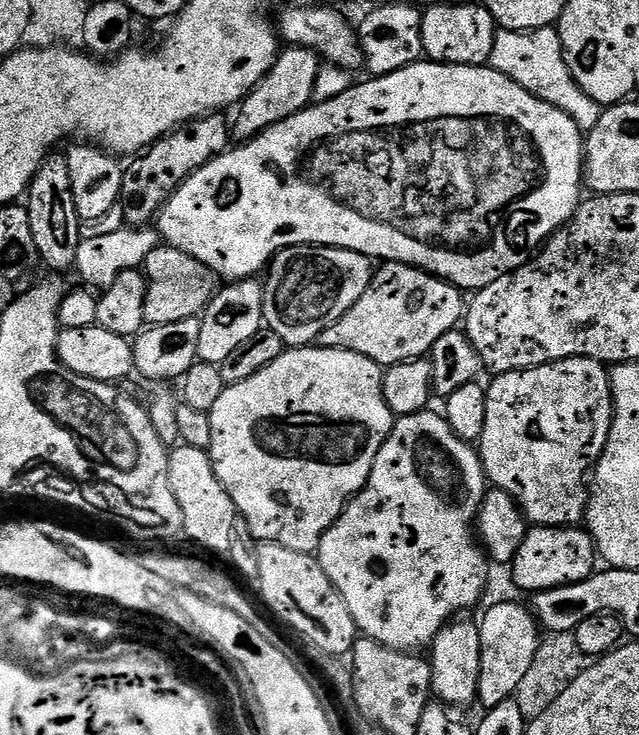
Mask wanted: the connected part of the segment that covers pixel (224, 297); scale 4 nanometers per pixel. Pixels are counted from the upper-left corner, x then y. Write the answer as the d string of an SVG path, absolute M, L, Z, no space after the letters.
M259 279L237 280L223 285L224 289L217 291L208 307L202 313L202 323L198 334L197 357L206 364L221 364L241 344L247 342L250 337L264 324L264 285Z

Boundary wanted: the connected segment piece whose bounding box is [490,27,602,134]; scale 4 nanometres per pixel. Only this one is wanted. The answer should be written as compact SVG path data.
M555 27L536 28L533 32L497 31L490 64L542 102L565 112L580 128L581 133L587 134L598 122L602 106L594 102L594 98L590 98L590 94L586 94L586 90L582 90L582 86L578 86L570 74L560 34Z

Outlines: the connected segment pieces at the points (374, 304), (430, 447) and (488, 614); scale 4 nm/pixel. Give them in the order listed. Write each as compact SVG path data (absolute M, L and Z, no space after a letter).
M390 264L375 269L370 286L338 322L320 335L321 348L345 348L362 354L381 366L419 360L431 353L442 334L453 331L466 312L461 289L439 276L432 276L409 264Z
M432 411L415 412L409 416L399 417L393 423L391 434L374 458L368 484L357 496L348 501L344 513L337 518L334 526L330 526L330 530L326 530L318 549L318 559L322 570L326 570L330 582L334 582L338 594L342 594L357 629L367 639L399 652L415 653L417 650L427 649L435 636L444 629L445 624L457 614L463 613L460 612L463 608L472 608L479 602L480 595L488 584L489 565L486 563L486 553L478 543L478 537L474 531L476 516L480 513L480 507L484 501L484 493L490 487L488 477L484 474L484 463L480 461L479 451L469 441L459 440L443 415L439 411Z
M496 604L484 612L484 617L479 617L480 637L482 638L482 654L480 655L480 677L476 695L479 703L485 704L485 709L492 709L499 703L509 699L515 693L516 687L522 681L522 676L530 670L531 663L538 653L542 639L542 629L527 607L520 604Z

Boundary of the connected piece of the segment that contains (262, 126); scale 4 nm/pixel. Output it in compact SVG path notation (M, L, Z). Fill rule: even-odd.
M288 46L277 55L274 66L254 86L250 95L244 97L239 105L236 120L231 121L233 141L243 142L253 140L258 133L265 132L270 126L278 126L278 122L286 122L294 114L313 103L314 82L318 79L318 70L322 61L316 53L309 48Z

